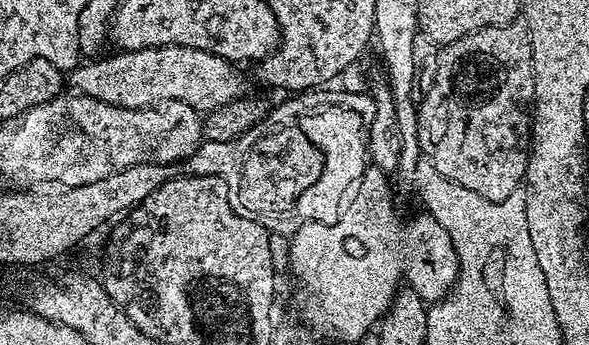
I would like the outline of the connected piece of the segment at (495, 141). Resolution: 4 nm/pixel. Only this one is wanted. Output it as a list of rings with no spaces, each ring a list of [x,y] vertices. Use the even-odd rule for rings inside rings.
[[[525,21],[480,28],[438,51],[436,80],[432,80],[432,88],[421,99],[418,108],[419,151],[436,164],[440,176],[468,188],[468,192],[476,192],[476,196],[484,196],[484,200],[502,202],[520,189],[526,177],[533,100],[532,40]]]

